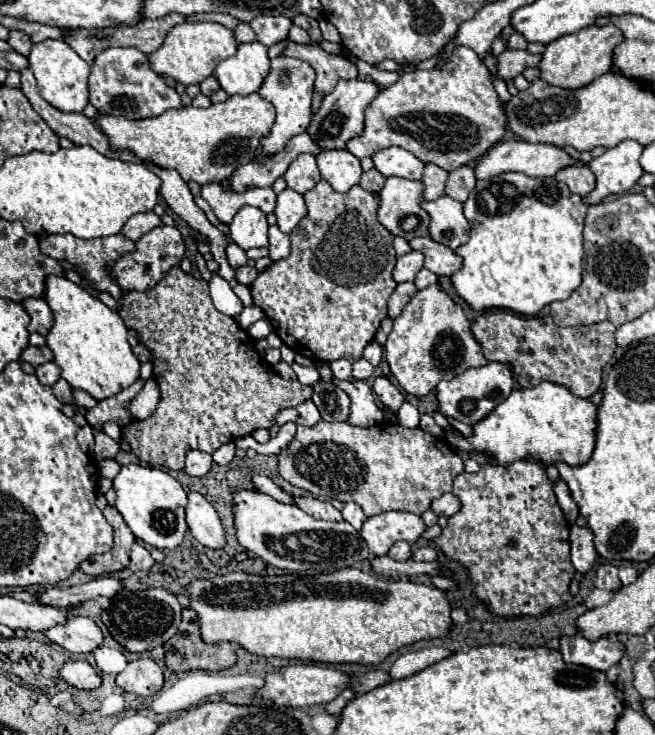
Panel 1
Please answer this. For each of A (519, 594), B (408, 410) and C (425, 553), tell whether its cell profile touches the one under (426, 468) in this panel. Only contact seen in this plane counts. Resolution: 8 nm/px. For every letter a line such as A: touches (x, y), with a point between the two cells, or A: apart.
A: touches (453, 479)
B: touches (406, 426)
C: apart

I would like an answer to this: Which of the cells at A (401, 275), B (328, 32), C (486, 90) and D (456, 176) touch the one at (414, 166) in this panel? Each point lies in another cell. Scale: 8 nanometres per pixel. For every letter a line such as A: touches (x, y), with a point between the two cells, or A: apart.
A: apart
B: apart
C: touches (403, 149)
D: apart

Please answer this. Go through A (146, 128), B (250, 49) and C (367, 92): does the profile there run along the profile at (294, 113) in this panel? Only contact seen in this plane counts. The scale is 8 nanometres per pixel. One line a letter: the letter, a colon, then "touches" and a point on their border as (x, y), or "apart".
A: touches (273, 122)
B: touches (265, 76)
C: touches (309, 122)

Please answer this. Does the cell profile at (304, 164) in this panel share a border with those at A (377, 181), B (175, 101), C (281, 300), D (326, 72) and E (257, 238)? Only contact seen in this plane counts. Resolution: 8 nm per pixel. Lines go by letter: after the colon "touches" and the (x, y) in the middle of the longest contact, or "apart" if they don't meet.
A: apart
B: apart
C: touches (313, 186)
D: apart
E: apart

